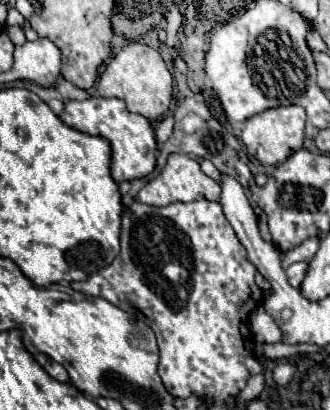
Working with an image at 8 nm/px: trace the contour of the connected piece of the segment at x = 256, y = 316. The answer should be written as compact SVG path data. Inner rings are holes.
M259 307L259 309L255 309L255 311L251 313L251 317L249 317L249 327L251 327L251 331L253 331L253 335L255 335L257 341L279 343L281 337L283 337L281 327L277 325L277 321L275 321L269 313L265 313L263 307Z

